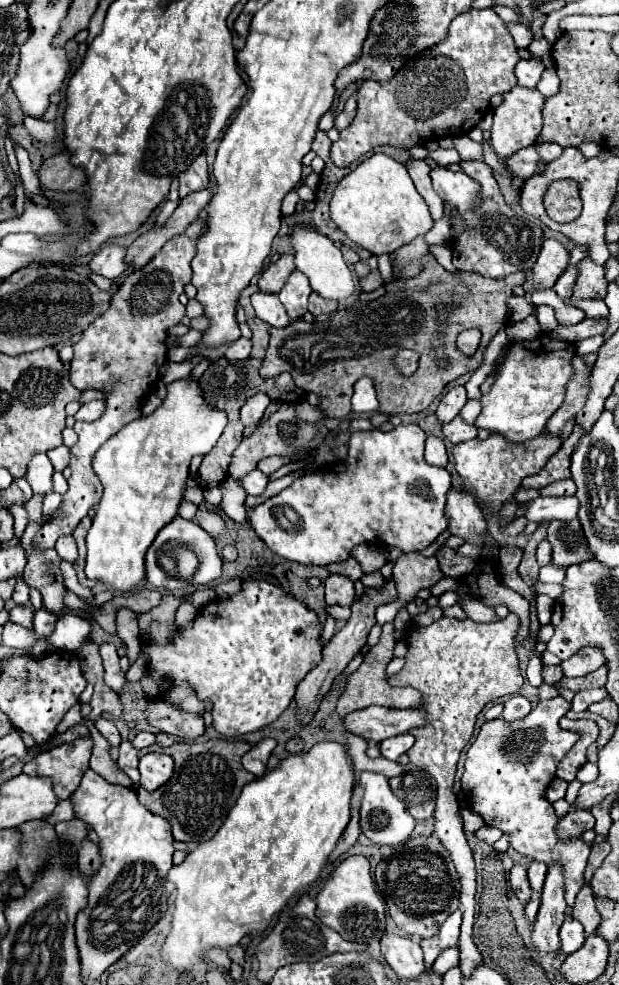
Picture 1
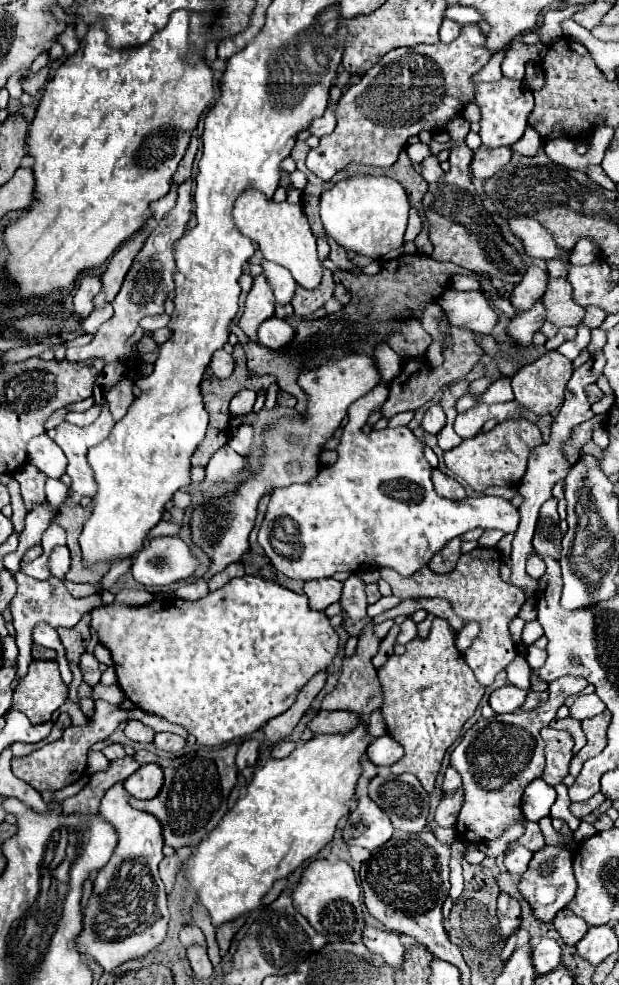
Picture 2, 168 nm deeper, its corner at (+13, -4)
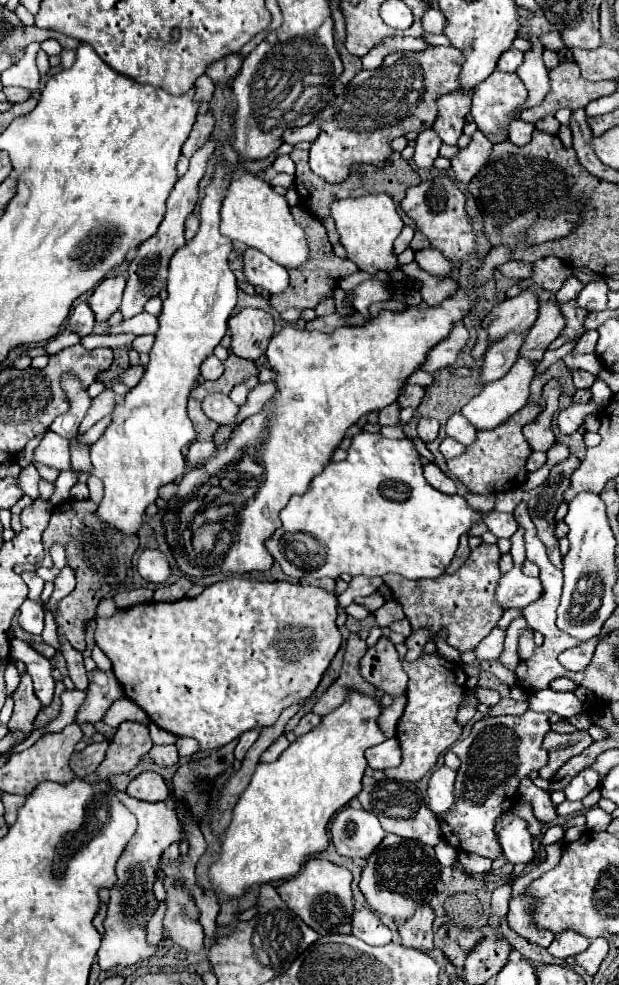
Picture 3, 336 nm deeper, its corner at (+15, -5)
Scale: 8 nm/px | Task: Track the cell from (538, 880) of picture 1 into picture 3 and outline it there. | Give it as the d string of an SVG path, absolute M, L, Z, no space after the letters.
M508 810L504 812L504 816L500 816L500 820L496 820L494 828L498 832L498 840L508 862L518 864L518 862L534 860L536 856L532 846L534 838L526 828L526 820L522 820L512 810Z

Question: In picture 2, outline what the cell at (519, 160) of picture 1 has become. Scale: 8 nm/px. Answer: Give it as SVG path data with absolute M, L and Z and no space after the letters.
M480 147L474 153L474 161L472 161L472 175L476 179L490 179L494 177L498 171L502 171L502 167L506 167L506 163L510 163L512 159L512 149L510 147Z

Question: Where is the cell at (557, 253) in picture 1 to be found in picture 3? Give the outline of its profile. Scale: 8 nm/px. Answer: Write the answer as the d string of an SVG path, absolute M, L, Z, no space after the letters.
M532 290L498 304L484 320L482 328L488 332L488 342L502 340L508 332L528 332L538 318L538 300Z

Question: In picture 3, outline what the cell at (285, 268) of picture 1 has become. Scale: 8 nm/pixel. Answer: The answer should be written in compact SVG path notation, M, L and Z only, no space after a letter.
M246 308L228 320L228 328L232 334L232 354L256 360L262 352L266 352L268 340L274 334L274 320L264 310Z

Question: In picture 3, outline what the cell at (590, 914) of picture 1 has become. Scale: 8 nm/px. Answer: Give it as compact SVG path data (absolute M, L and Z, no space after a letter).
M560 932L554 936L552 944L548 946L548 952L554 956L554 958L560 958L560 960L566 960L570 956L576 956L580 952L584 952L586 948L590 946L590 940L576 934L576 932Z

